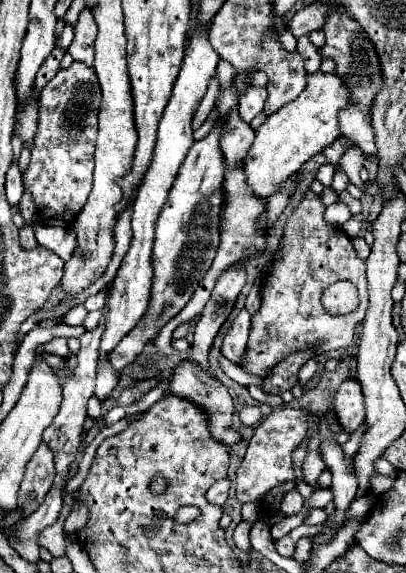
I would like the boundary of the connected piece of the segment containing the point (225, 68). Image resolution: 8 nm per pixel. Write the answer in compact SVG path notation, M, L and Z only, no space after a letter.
M219 59L219 67L217 67L217 79L219 79L219 83L221 83L221 85L229 83L229 81L233 79L233 75L235 75L235 71L233 71L233 65L229 65L227 61Z

